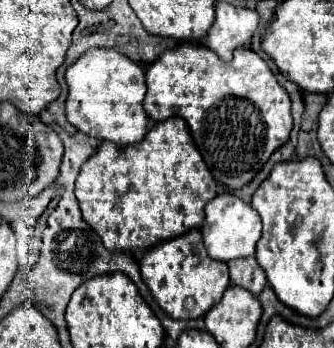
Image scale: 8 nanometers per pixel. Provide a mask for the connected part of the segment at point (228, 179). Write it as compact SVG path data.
M181 45L177 49L167 49L153 65L147 67L147 95L143 107L147 115L155 121L165 121L169 117L181 117L189 125L193 141L203 155L215 181L227 189L241 189L253 181L257 171L269 161L273 151L277 151L291 133L291 99L277 83L269 65L253 49L237 49L231 61L221 61L209 47Z

